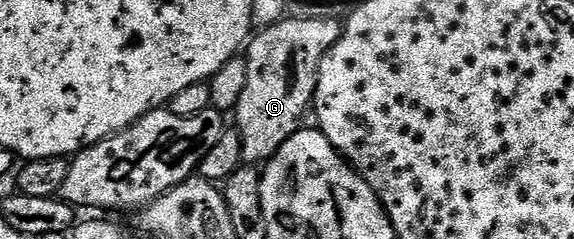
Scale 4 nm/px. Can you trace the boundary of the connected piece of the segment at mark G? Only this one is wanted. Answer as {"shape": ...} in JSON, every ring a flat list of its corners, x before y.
{"shape":[[288,16,278,24,261,29,247,43,248,75,246,76,246,88,242,91,242,100,238,100,234,111,234,117,236,117,234,126,242,136,242,152,245,163,267,163,268,159,276,155,278,148,282,148,282,144,286,144,286,140,290,140,290,136,301,129,300,117,307,110,309,113,316,97,316,77,320,74,322,60,329,48,340,38,341,29,342,22,338,19,302,20]]}

